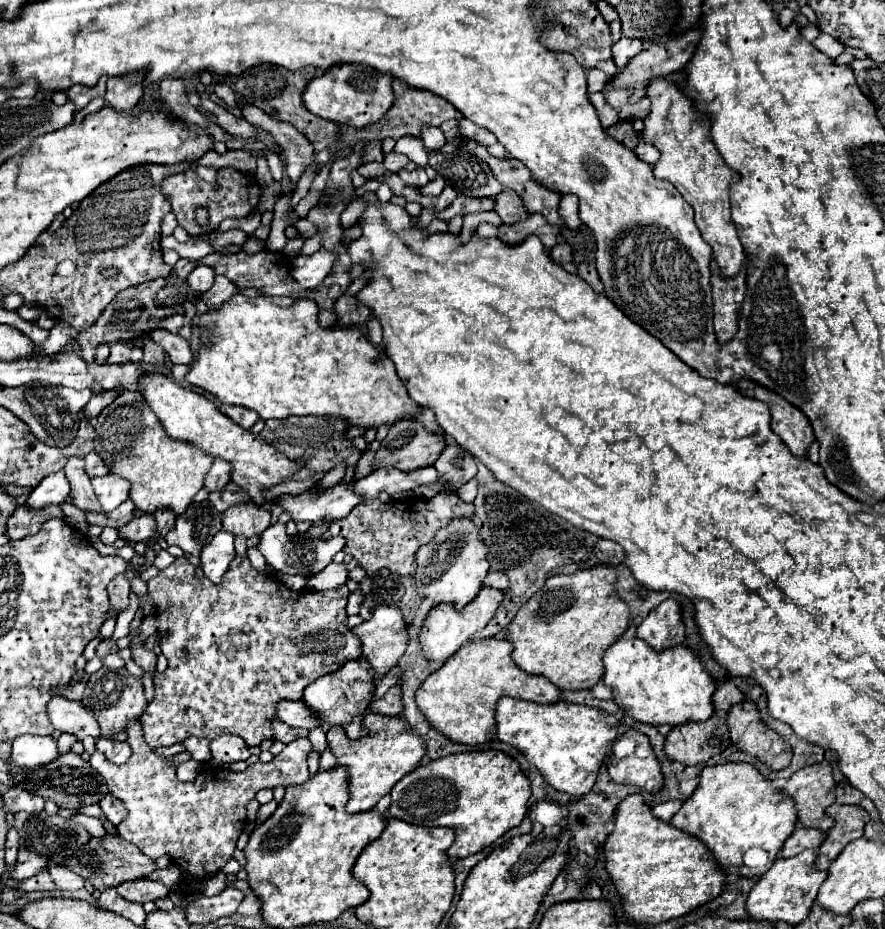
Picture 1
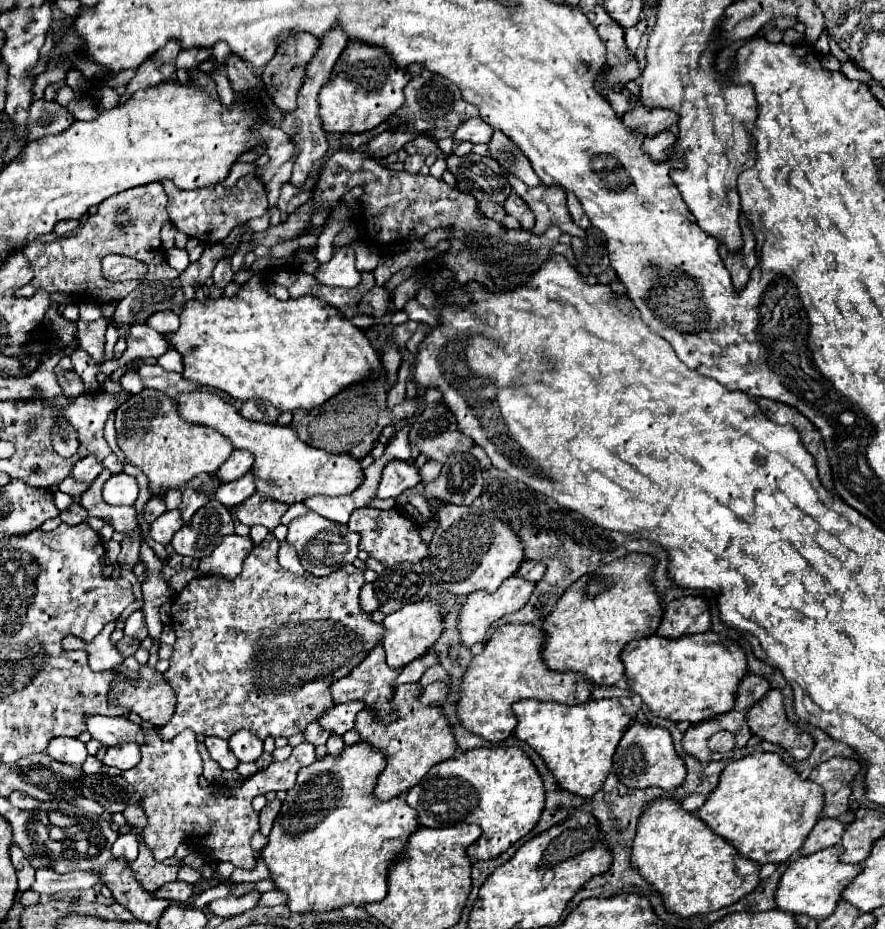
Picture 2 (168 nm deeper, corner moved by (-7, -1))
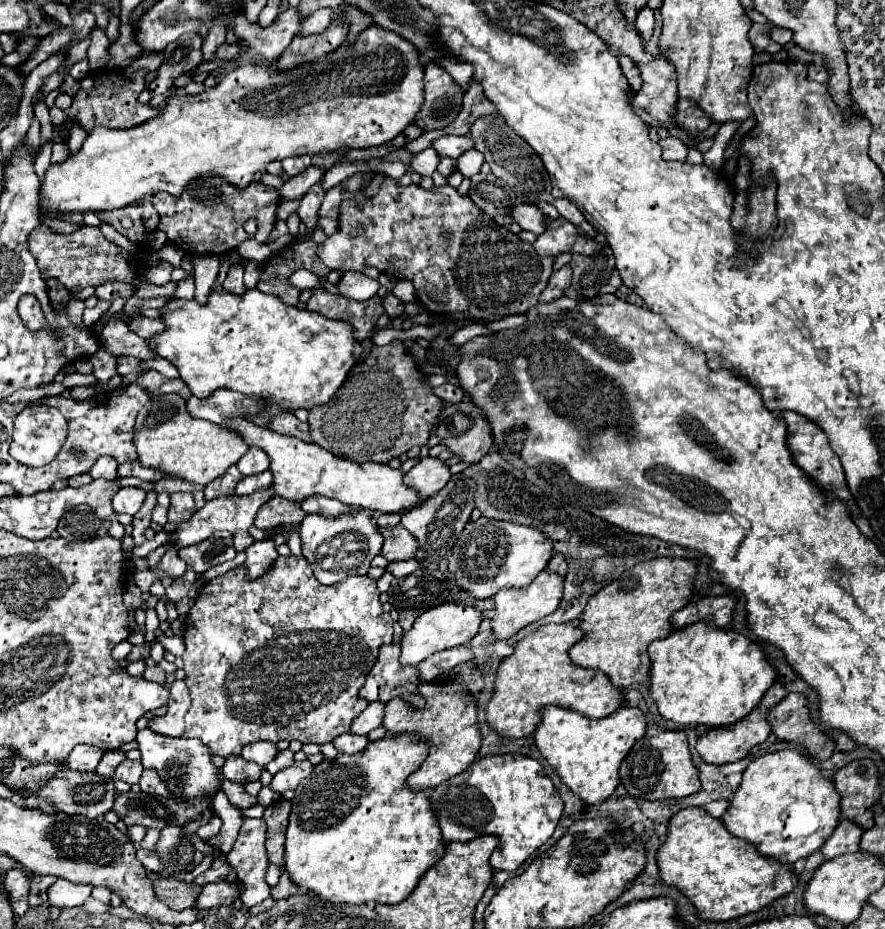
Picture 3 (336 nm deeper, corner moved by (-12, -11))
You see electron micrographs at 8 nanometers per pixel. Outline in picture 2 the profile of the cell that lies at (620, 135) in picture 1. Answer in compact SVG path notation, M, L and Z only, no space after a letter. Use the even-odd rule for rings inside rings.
M643 104L635 106L633 110L629 110L625 116L623 116L623 122L631 128L631 130L637 130L637 132L643 132L645 136L651 136L651 134L659 134L661 130L677 124L679 116L673 112L673 110L667 110L667 108L661 108L661 110L651 110Z

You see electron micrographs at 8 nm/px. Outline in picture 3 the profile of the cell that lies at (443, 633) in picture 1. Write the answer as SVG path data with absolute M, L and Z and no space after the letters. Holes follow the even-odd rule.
M540 572L528 588L522 588L522 590L504 588L496 596L492 596L492 600L494 600L494 616L492 616L492 636L494 636L494 640L508 640L520 628L552 614L558 608L558 602L562 598L562 586L564 586L562 576Z

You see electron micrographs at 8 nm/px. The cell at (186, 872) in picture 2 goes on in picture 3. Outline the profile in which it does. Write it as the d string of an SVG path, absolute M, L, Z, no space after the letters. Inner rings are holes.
M214 860L212 866L204 874L200 874L200 876L194 878L194 884L204 886L204 884L210 884L210 882L216 882L216 880L224 880L226 874L228 874L228 870L230 870L230 866L224 860Z

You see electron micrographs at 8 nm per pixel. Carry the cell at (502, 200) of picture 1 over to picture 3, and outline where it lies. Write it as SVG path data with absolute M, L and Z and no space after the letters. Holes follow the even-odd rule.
M518 204L512 208L514 222L520 224L522 230L530 230L534 234L542 234L546 230L544 226L544 214L534 204Z

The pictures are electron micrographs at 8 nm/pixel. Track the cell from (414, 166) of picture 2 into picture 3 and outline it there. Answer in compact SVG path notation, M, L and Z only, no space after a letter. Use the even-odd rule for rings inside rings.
M426 148L414 156L414 160L410 162L410 168L420 176L430 176L436 170L438 162L440 162L438 152L434 148Z

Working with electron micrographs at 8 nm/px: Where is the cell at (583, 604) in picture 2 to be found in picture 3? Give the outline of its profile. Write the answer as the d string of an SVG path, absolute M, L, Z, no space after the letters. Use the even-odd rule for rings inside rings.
M652 558L646 562L640 562L632 568L628 568L622 578L616 578L608 582L596 596L590 596L588 608L580 614L580 630L582 638L578 640L576 646L568 650L568 656L572 664L580 668L594 668L604 674L608 674L612 686L616 688L636 688L648 678L648 654L646 648L650 642L658 638L666 638L672 628L670 628L670 618L676 610L684 608L686 602L692 596L692 578L696 572L696 564L684 558Z

